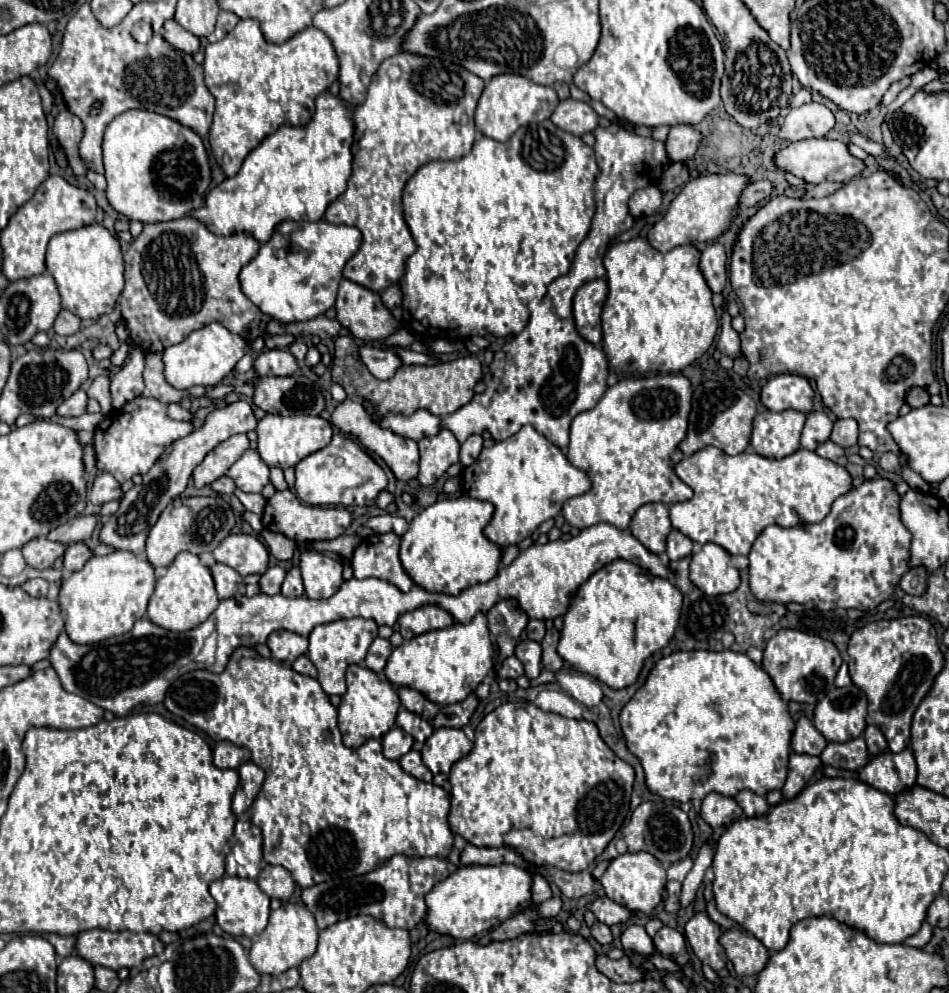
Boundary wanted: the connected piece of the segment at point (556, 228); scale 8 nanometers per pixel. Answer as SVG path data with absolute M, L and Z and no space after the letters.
M550 120L518 128L516 134L508 142L496 142L488 136L480 136L474 142L472 152L460 160L434 160L434 162L424 164L408 180L404 194L402 194L404 218L414 236L416 246L418 246L418 250L406 262L406 272L400 282L402 298L404 298L402 300L402 310L404 310L402 322L412 330L412 334L430 336L430 338L438 338L438 334L444 334L450 338L470 338L470 336L492 334L496 338L504 338L504 336L522 332L524 326L528 324L528 302L530 300L540 302L546 296L550 282L554 282L558 276L564 276L568 272L578 244L586 238L586 234L590 230L590 222L594 216L592 186L594 186L596 176L598 176L598 166L596 166L596 158L594 158L594 148L584 144L578 136L556 128Z

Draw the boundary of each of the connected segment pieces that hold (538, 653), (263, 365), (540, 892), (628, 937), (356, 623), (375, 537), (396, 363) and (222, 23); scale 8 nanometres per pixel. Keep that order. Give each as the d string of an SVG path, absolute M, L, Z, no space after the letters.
M522 640L518 646L516 646L516 658L524 664L524 670L526 670L526 676L532 680L532 678L538 678L540 670L542 670L542 648L538 642L532 642L532 640Z
M264 350L254 362L260 376L292 376L298 372L296 358L286 350Z
M534 874L534 884L532 884L532 900L534 900L534 904L540 904L540 902L548 900L550 896L552 896L550 884L542 876Z
M628 926L622 932L622 946L624 946L624 950L632 950L632 952L640 952L640 954L654 952L652 938L646 934L646 930L642 926Z
M350 618L350 620L336 620L330 624L316 626L312 634L308 636L308 658L318 670L318 682L326 694L338 694L342 696L346 692L344 674L350 664L362 664L372 640L378 636L376 622L370 622L366 618Z
M392 532L372 534L364 538L352 556L354 576L358 580L374 576L394 584L400 592L408 592L414 586L414 582L404 572L398 552L400 552L400 536Z
M364 344L358 350L360 360L368 366L368 370L378 378L378 380L386 380L394 376L394 370L398 370L402 366L400 358L396 354L392 354L390 350L382 350L374 344Z
M222 10L222 12L218 14L216 28L224 30L224 32L230 32L230 30L234 30L234 26L236 26L238 22L240 22L240 18L238 18L234 12L226 12L226 10Z

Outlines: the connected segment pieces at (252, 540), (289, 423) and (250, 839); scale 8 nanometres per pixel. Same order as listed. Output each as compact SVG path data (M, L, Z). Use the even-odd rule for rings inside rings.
M230 534L212 554L216 562L234 568L242 576L264 574L270 560L266 546L256 536L248 534Z
M266 414L258 422L258 452L260 458L268 466L276 468L288 468L296 466L302 458L326 448L332 440L332 424L320 416L310 416L310 414L296 414L296 416L276 416L276 414Z
M238 820L234 846L225 860L229 876L256 878L262 866L262 832L250 820Z

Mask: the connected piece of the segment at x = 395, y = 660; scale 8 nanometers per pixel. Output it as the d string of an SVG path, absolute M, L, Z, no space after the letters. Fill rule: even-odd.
M478 612L468 624L456 622L448 628L414 636L402 646L394 648L384 674L390 684L398 688L414 688L430 698L434 704L446 706L466 700L476 690L476 686L490 674L494 666L494 654L496 650L490 640L486 616Z

